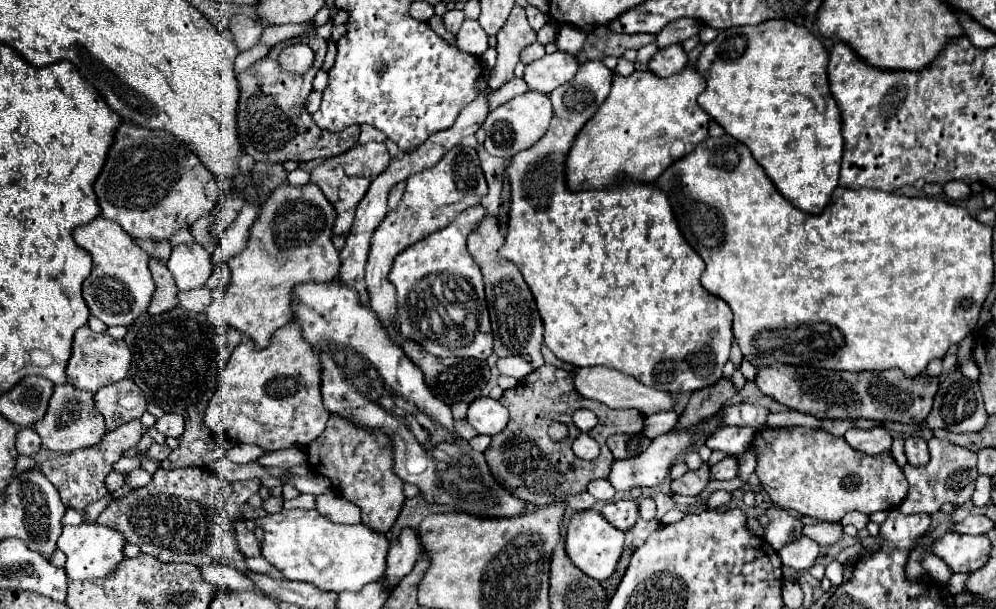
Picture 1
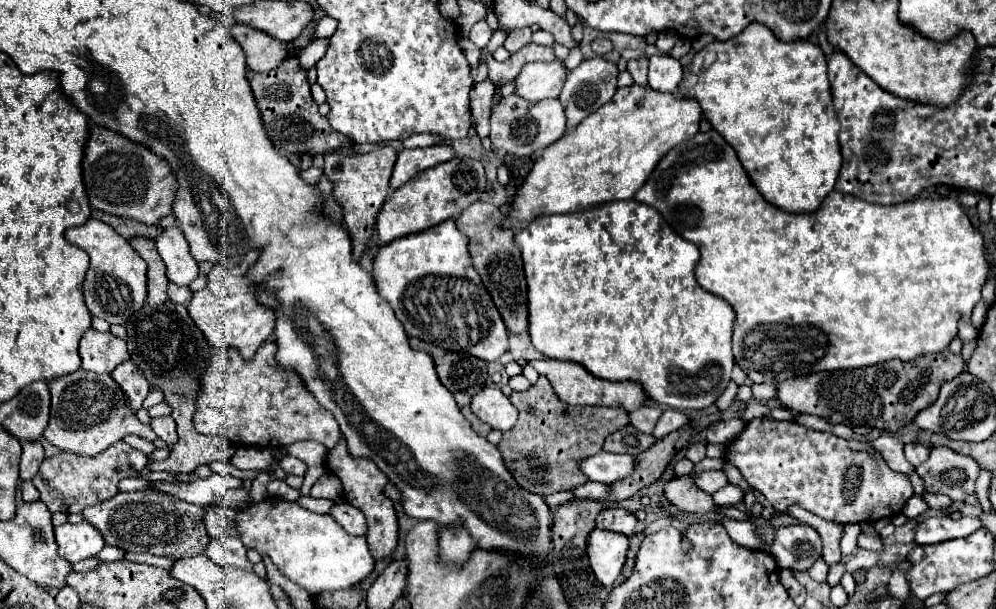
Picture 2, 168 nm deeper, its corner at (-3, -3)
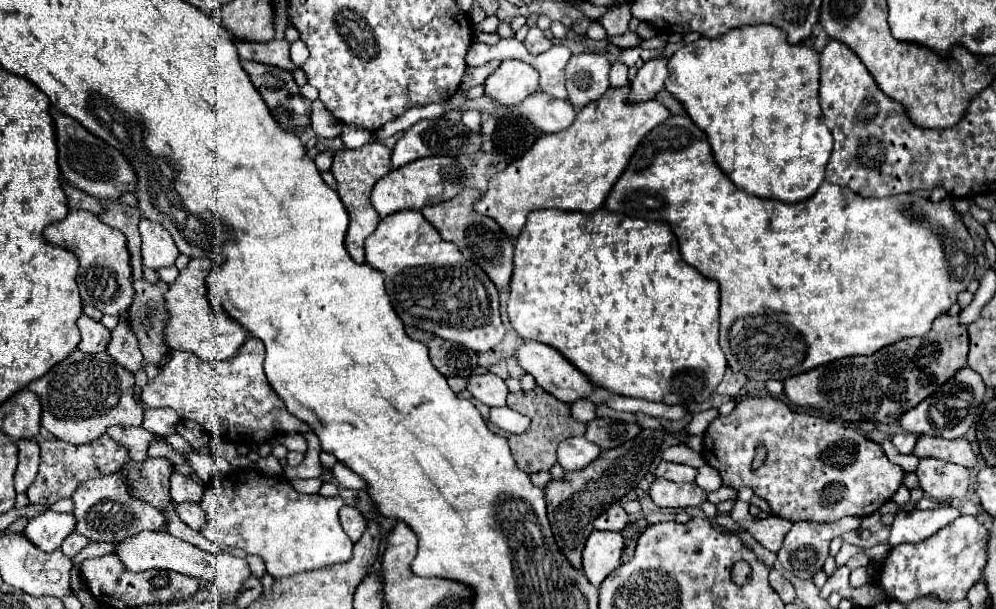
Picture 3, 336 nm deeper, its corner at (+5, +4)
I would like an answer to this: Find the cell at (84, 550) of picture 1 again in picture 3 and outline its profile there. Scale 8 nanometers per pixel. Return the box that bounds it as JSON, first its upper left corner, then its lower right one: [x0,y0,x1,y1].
[24,509,76,551]

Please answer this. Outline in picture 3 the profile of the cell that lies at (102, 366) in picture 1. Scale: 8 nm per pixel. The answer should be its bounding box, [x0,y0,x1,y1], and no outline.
[76,315,112,355]

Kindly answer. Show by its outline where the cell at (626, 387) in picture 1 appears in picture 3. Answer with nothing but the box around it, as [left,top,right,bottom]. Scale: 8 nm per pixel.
[518,341,598,403]

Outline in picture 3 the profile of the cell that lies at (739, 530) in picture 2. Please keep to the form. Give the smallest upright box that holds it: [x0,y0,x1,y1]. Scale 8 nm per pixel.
[650,479,707,507]

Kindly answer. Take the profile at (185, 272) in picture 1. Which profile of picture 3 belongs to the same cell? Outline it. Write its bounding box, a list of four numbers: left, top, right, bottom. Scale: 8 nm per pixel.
[140,217,180,269]

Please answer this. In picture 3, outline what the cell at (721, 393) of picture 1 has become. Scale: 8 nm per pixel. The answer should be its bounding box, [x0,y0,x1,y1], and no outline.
[544,429,664,571]

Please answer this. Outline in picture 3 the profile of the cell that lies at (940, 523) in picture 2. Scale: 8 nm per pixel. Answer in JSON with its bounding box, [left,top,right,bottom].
[890,507,960,545]

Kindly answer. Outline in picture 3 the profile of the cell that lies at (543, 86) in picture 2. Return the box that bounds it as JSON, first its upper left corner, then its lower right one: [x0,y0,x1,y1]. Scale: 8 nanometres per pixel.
[484,59,540,105]

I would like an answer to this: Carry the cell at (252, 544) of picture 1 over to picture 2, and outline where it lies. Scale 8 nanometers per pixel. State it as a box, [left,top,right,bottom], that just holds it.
[200,504,236,536]

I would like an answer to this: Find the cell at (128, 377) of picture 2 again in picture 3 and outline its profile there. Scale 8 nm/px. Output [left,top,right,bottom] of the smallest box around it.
[106,317,142,375]

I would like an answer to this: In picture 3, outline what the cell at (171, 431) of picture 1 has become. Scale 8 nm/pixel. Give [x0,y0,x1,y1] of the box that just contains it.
[142,409,180,437]

